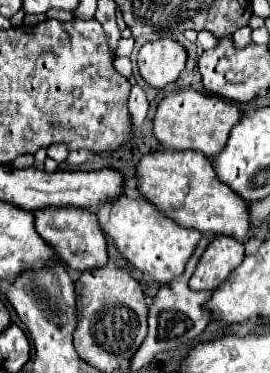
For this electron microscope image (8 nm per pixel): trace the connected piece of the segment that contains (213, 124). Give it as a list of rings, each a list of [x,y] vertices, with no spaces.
[[[177,90],[167,92],[159,102],[157,112],[153,116],[153,134],[163,148],[173,150],[197,150],[207,158],[213,158],[227,144],[231,128],[241,118],[237,106],[223,102],[217,96],[201,94],[197,90]]]

